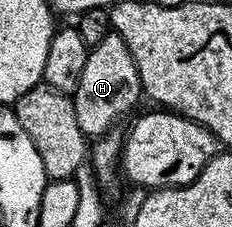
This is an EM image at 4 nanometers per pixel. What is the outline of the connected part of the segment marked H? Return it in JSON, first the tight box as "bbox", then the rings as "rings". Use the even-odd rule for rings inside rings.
{"bbox":[72,32,144,139],"rings":[[[111,32],[100,40],[100,44],[89,47],[90,55],[84,60],[84,72],[80,72],[80,84],[74,89],[72,95],[76,108],[76,120],[80,123],[80,132],[86,134],[87,139],[101,138],[103,134],[111,133],[114,126],[138,101],[143,101],[144,87],[142,85],[142,71],[139,59],[134,59],[130,51],[131,43],[116,33]]]}

